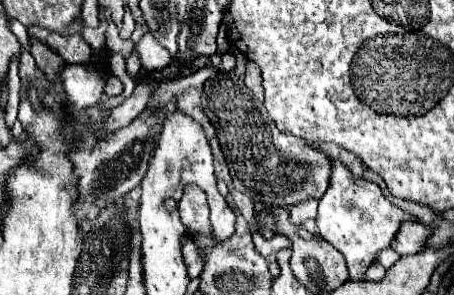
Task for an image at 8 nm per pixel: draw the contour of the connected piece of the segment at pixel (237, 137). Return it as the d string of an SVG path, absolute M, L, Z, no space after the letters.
M229 48L235 54L235 68L231 72L217 72L203 86L203 110L211 124L217 130L217 138L225 160L231 170L235 188L245 188L245 192L255 200L267 206L291 206L307 198L321 198L329 186L331 178L331 160L313 150L303 138L291 134L281 134L271 122L265 106L257 102L251 90L243 84L247 58L237 50Z

